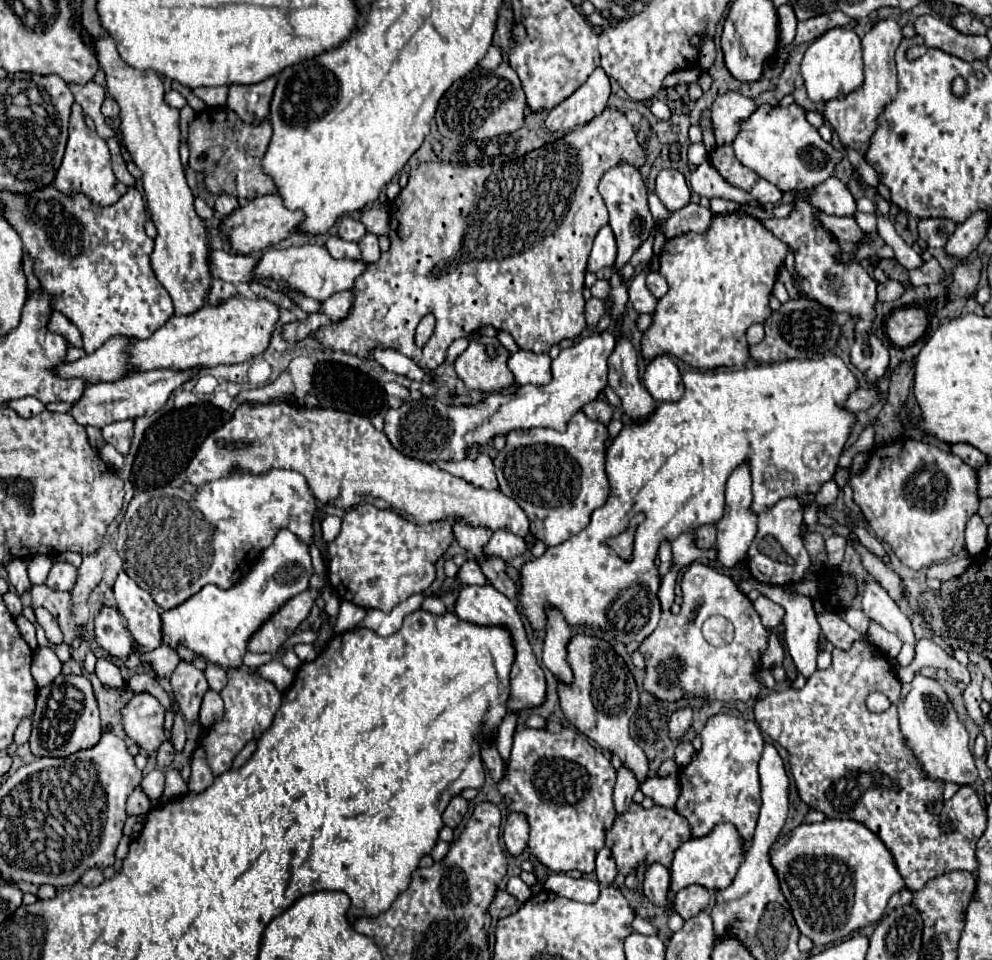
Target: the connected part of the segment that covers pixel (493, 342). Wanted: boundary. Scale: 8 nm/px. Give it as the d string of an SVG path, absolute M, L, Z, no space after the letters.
M476 335L470 339L468 349L456 357L454 369L468 389L478 389L482 393L496 393L514 385L514 375L506 365L508 357L510 357L510 351L496 337Z

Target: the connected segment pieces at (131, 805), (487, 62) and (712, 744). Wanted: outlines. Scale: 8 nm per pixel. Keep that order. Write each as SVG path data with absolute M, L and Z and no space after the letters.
M138 785L132 795L128 797L128 815L142 815L150 811L150 803L148 803L148 795L142 791L142 787Z
M492 45L492 47L490 47L490 51L486 53L486 57L484 57L478 65L480 65L482 69L494 71L500 63L502 63L502 49L500 49L500 47L496 47L496 45Z
M714 715L708 719L702 731L702 751L680 771L682 791L676 811L688 819L692 837L706 835L716 823L732 823L744 841L752 839L760 809L758 761L762 749L764 737L756 723L732 715Z

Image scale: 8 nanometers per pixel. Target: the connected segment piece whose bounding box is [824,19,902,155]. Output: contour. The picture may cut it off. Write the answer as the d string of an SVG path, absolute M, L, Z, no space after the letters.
M884 19L876 23L862 39L862 57L864 57L864 83L858 91L844 95L840 99L828 101L824 119L832 125L832 129L838 133L838 139L844 147L858 151L864 155L868 151L870 139L874 131L878 129L878 115L882 113L882 107L886 103L894 101L894 95L898 93L898 79L896 79L896 63L894 53L902 41L902 31L896 21Z

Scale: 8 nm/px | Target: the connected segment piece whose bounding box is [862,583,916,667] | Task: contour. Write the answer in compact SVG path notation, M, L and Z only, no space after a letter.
M868 583L862 597L862 609L872 621L896 633L904 641L904 647L900 651L900 663L902 667L910 665L914 659L916 641L914 641L910 619L904 613L900 613L894 599L890 599L890 595L878 583Z

